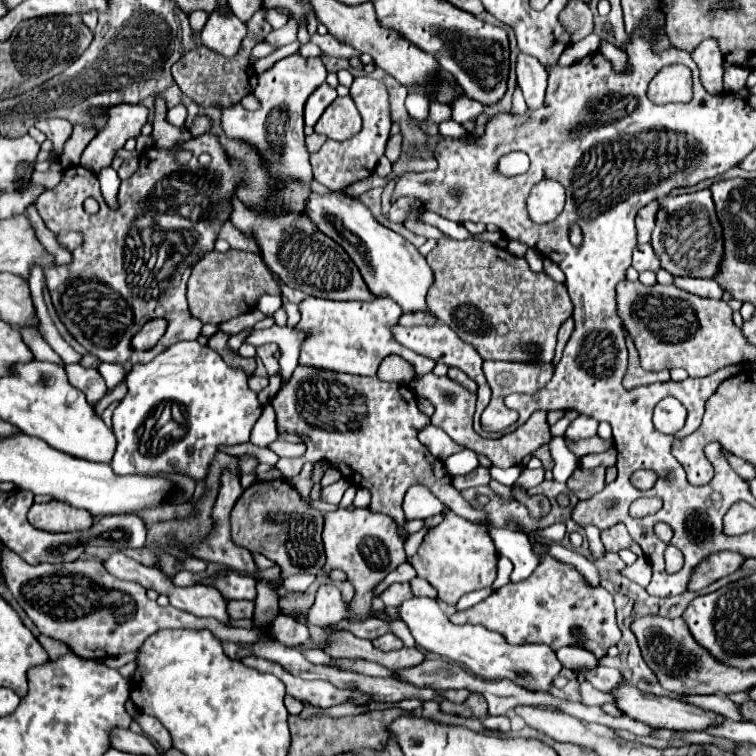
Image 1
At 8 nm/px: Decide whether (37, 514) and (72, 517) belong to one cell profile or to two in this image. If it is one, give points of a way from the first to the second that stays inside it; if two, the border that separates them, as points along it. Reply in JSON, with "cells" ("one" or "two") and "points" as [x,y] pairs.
{"cells":"one","points":[[53,511]]}

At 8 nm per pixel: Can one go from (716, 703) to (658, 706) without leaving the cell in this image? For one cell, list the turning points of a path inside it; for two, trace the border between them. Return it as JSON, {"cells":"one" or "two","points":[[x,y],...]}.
{"cells":"two","points":[[679,699],[681,702],[686,702],[687,704],[692,704],[710,711],[715,711],[717,712],[717,714],[722,714],[726,719]]}

